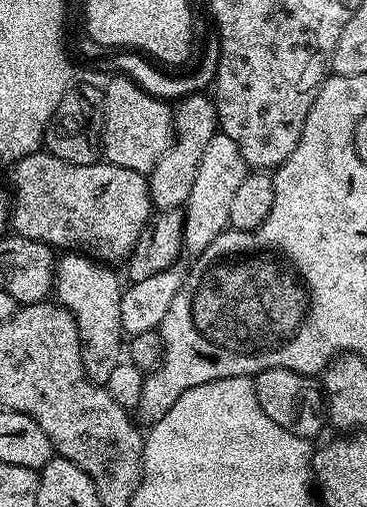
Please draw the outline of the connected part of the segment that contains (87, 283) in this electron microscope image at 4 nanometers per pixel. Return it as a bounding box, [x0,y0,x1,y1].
[54,253,125,385]

